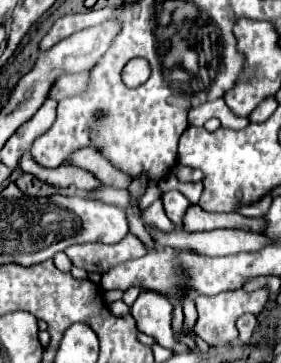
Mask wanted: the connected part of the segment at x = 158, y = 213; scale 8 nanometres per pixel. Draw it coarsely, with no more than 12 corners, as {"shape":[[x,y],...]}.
{"shape":[[161,199],[145,209],[143,221],[161,231],[177,227],[165,215]]}

